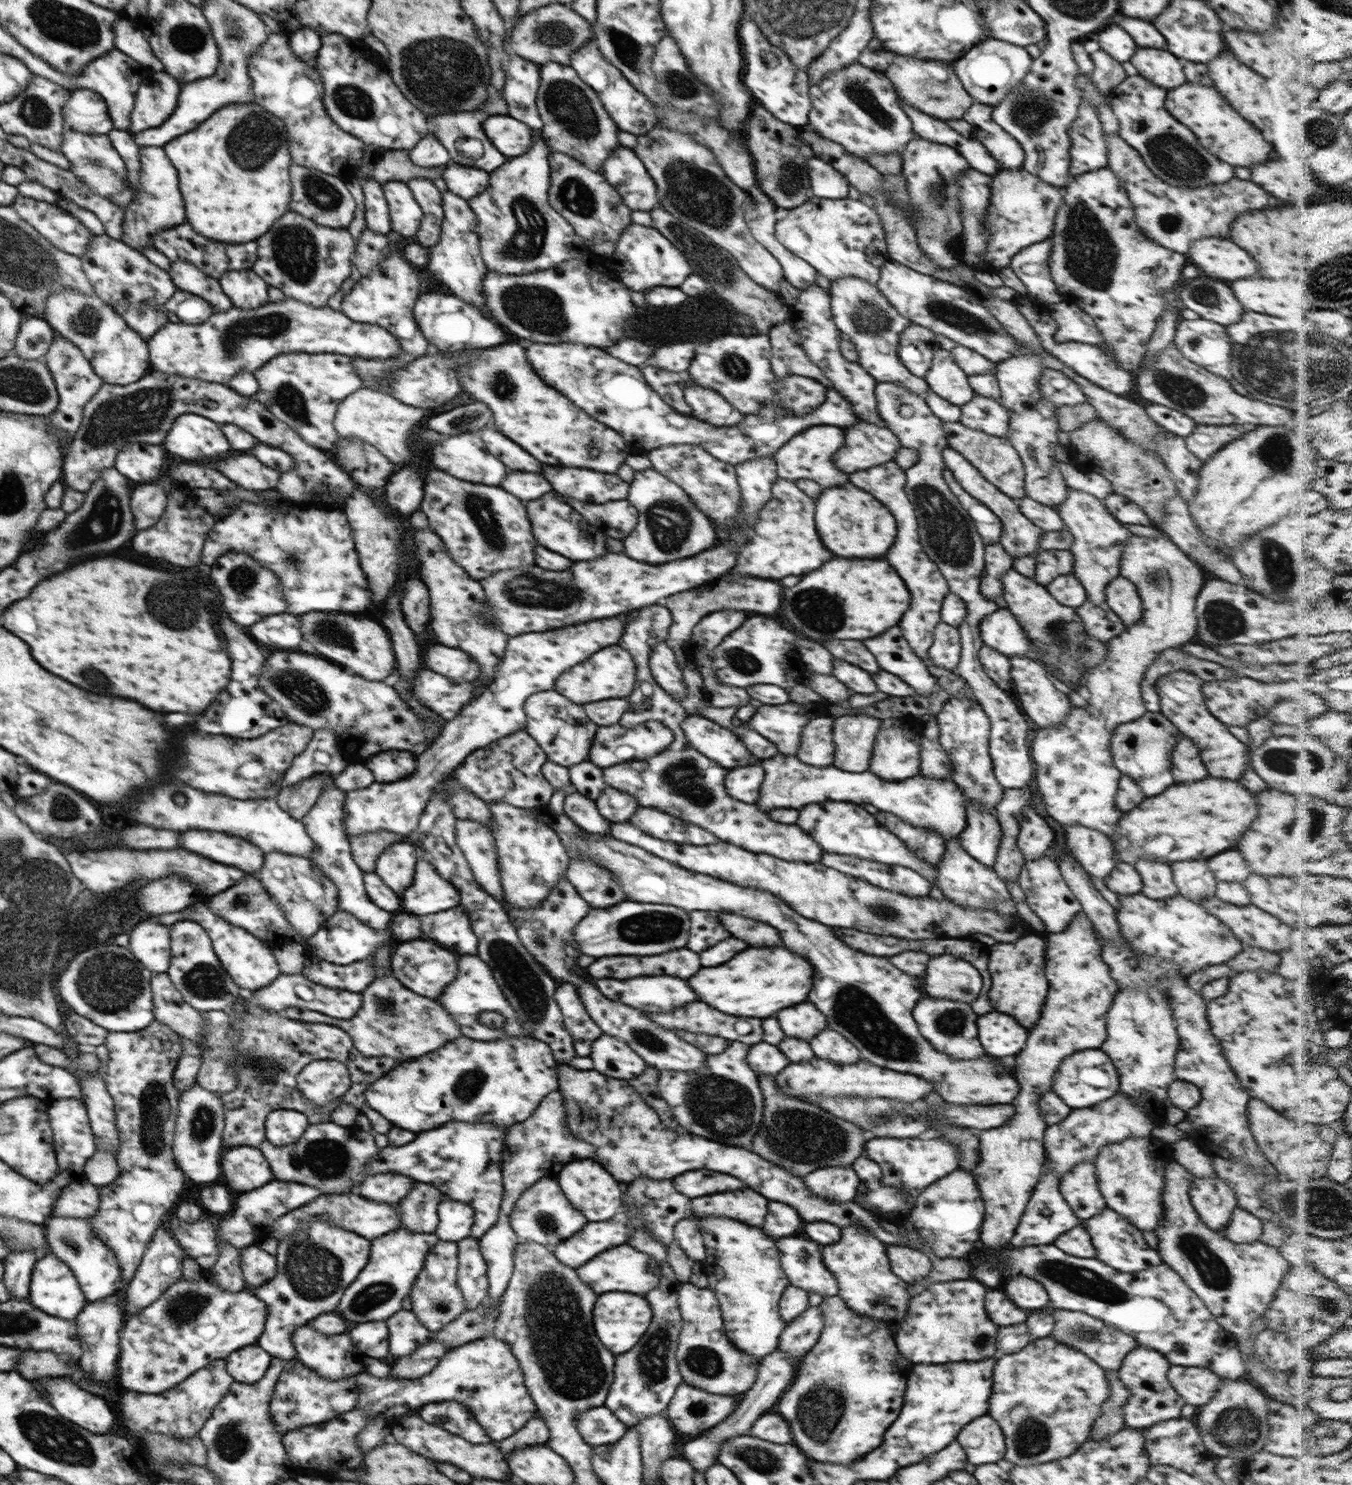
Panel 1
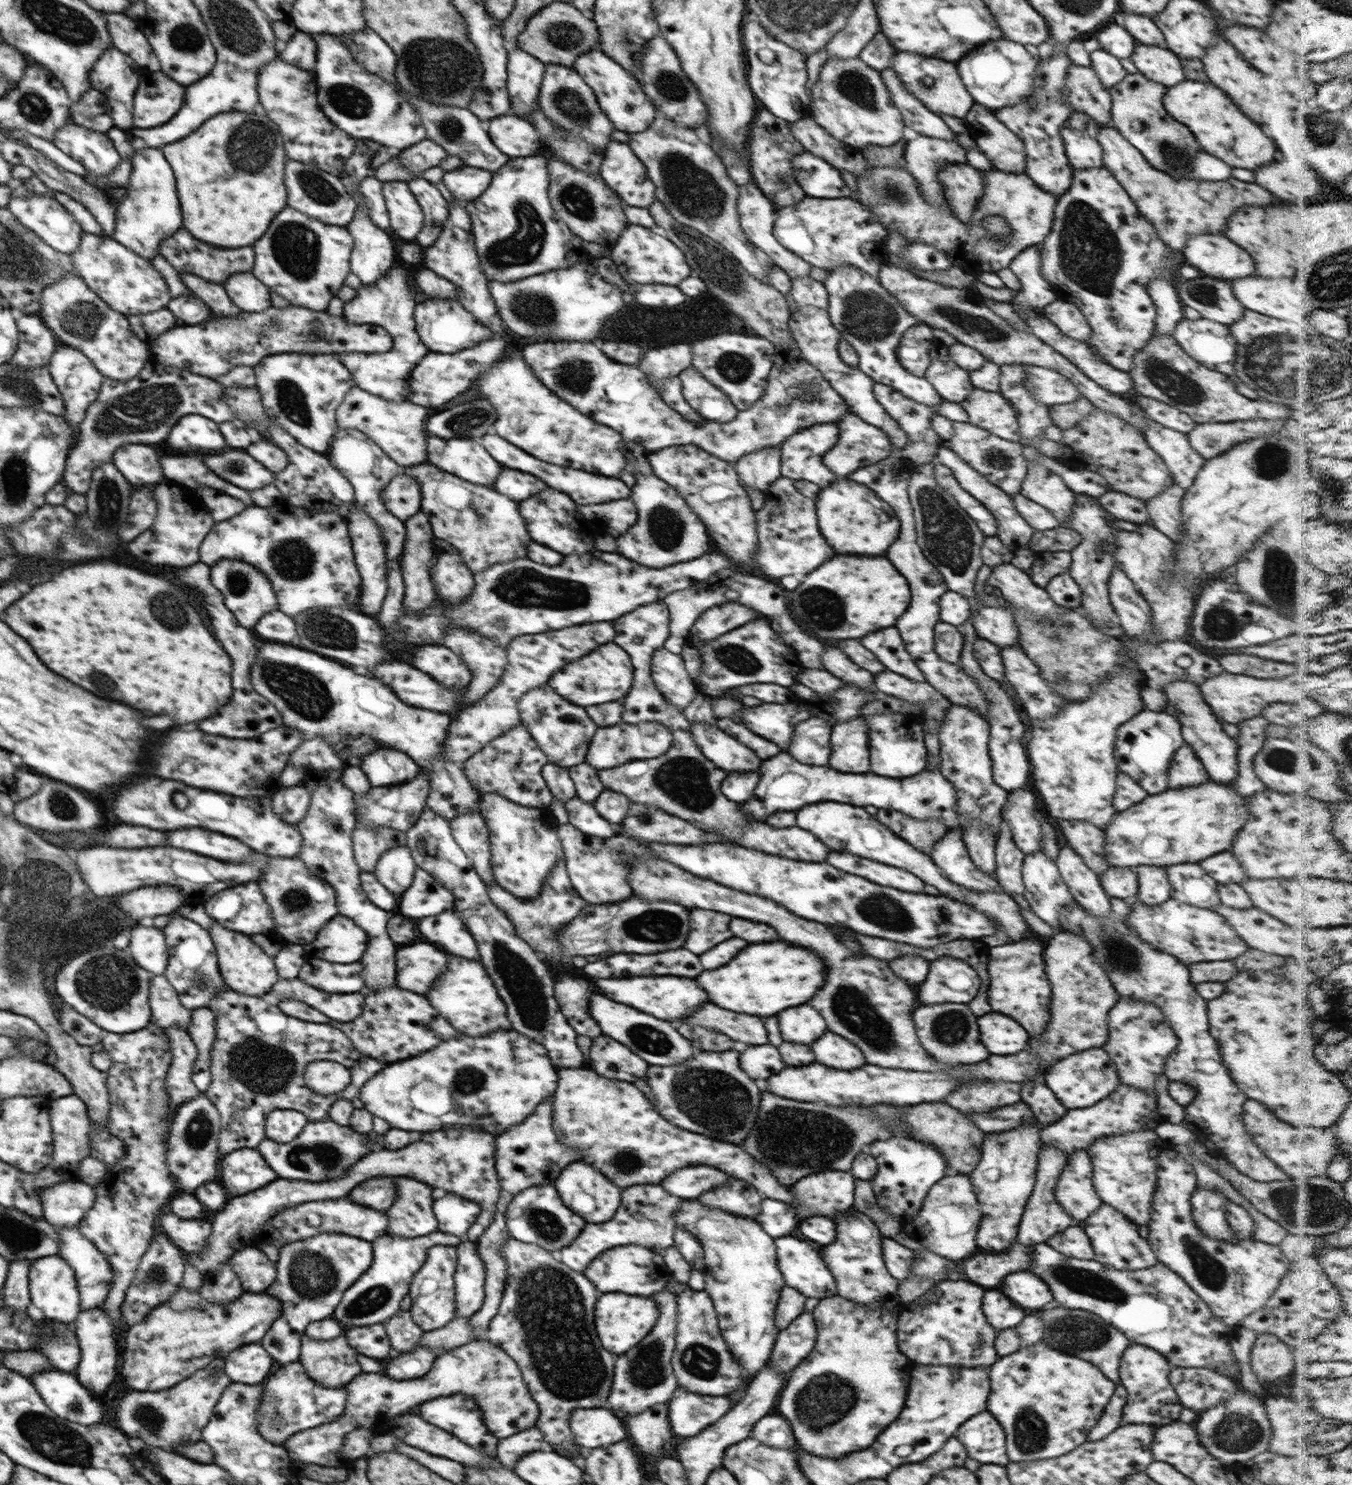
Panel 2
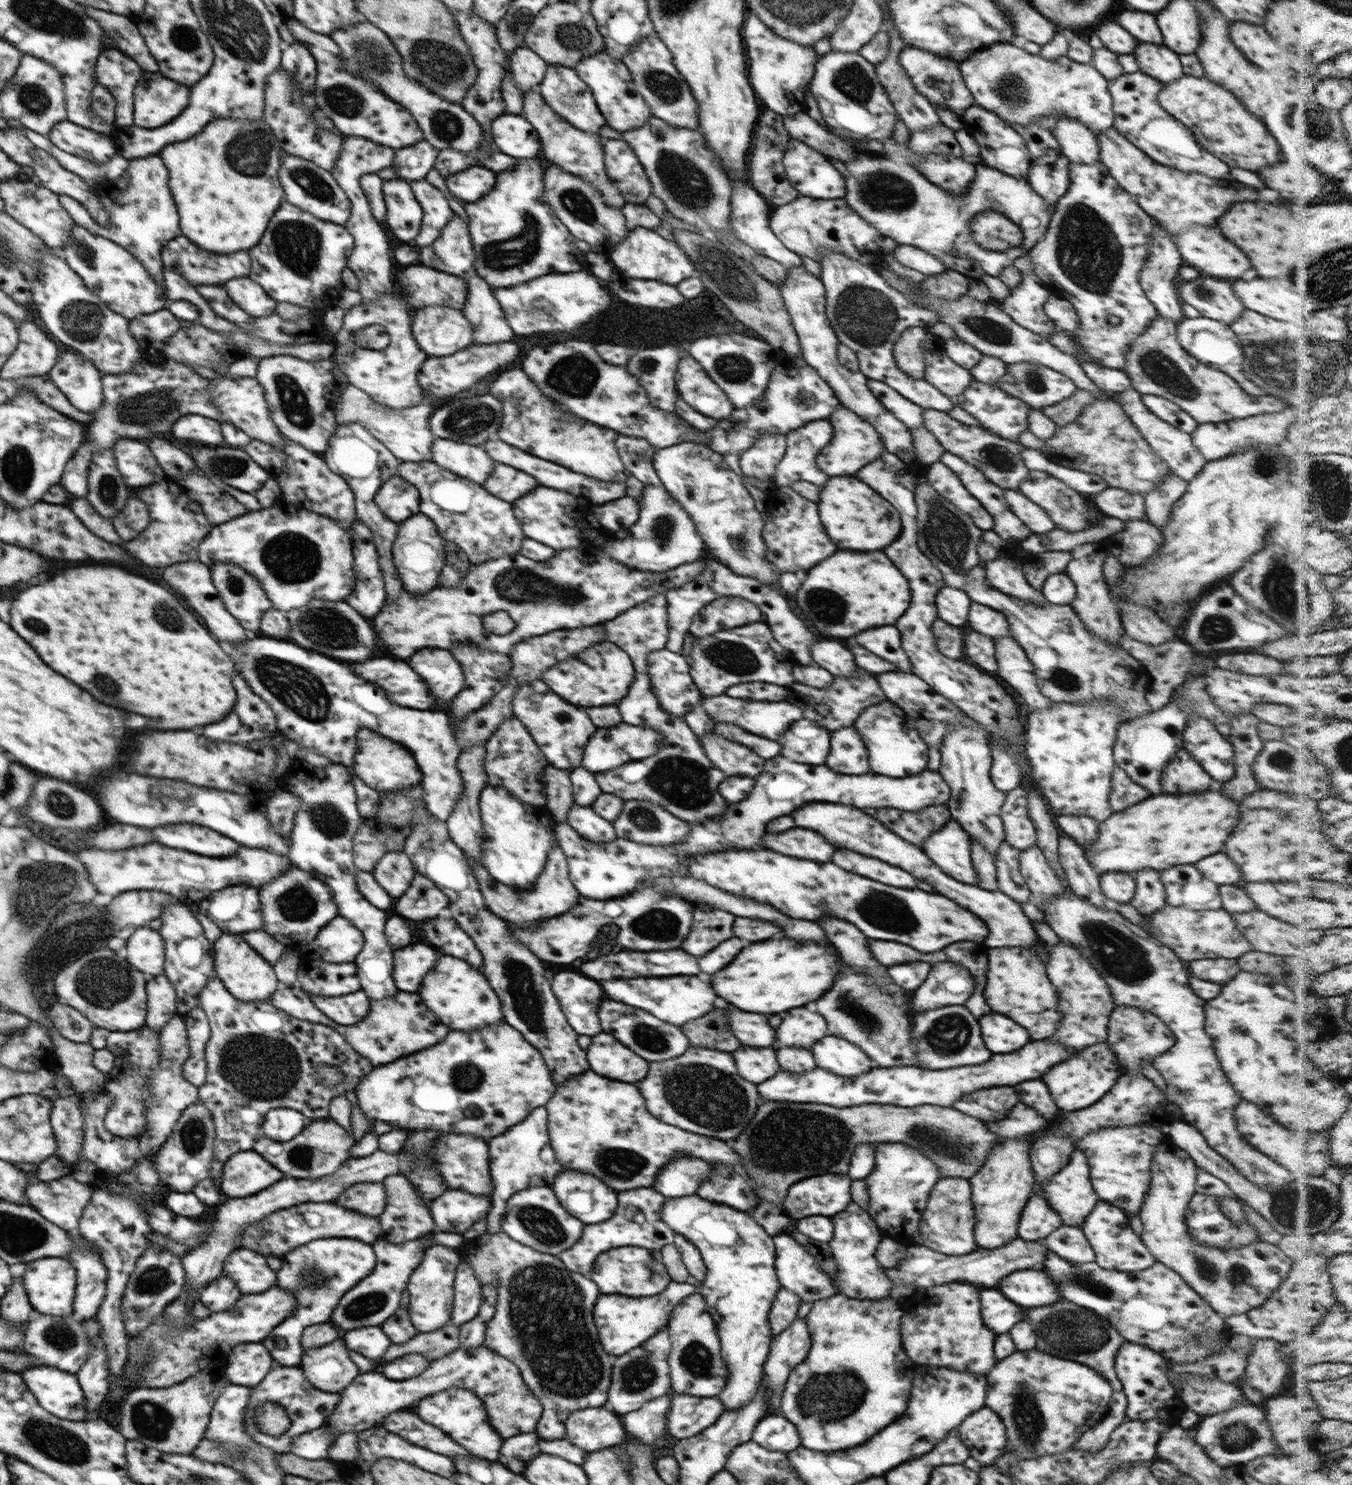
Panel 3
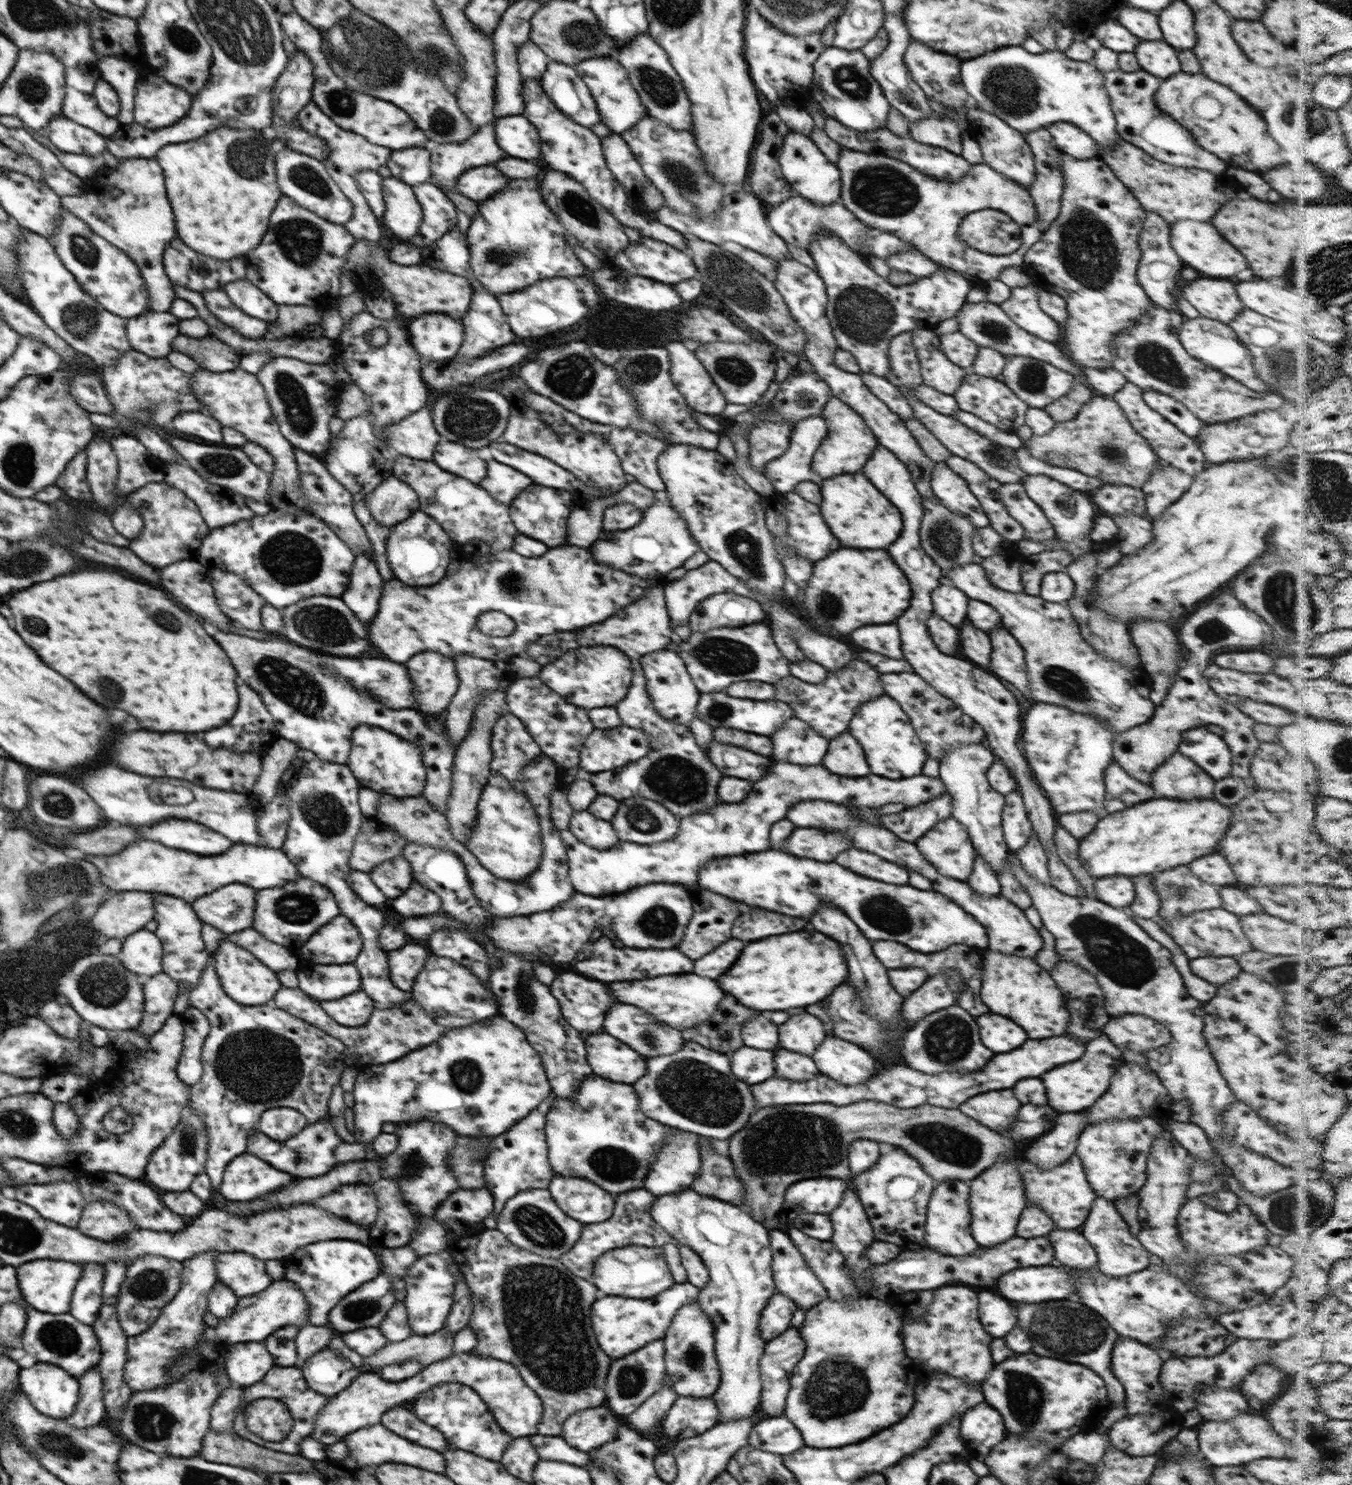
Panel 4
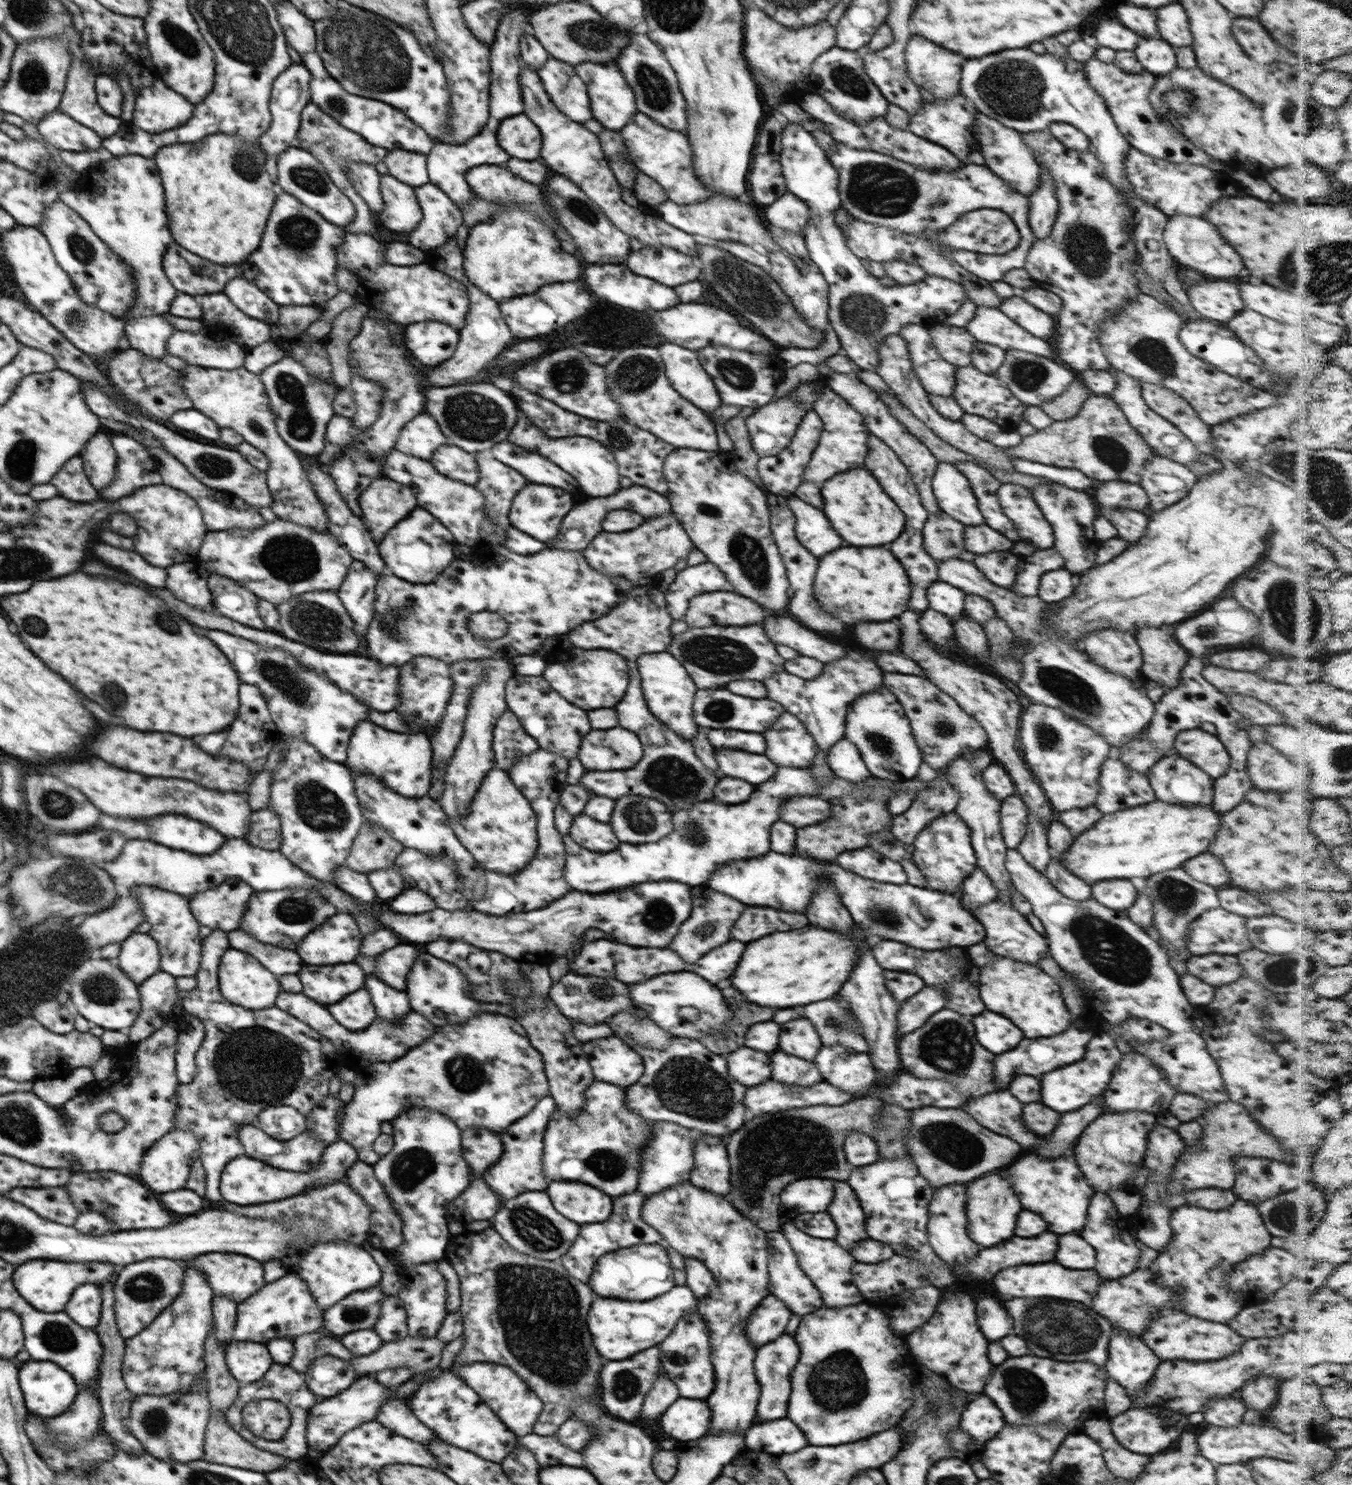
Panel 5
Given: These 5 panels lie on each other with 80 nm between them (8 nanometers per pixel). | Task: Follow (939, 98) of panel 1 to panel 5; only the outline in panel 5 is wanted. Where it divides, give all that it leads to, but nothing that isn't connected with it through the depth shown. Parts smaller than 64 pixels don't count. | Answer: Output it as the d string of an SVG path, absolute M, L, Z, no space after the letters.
M913 34L908 40L905 48L905 62L907 65L909 78L912 79L926 95L936 98L953 97L962 95L959 89L959 80L961 79L962 66L967 62L957 52L952 52L943 46L938 46L934 42L929 42L926 38Z

